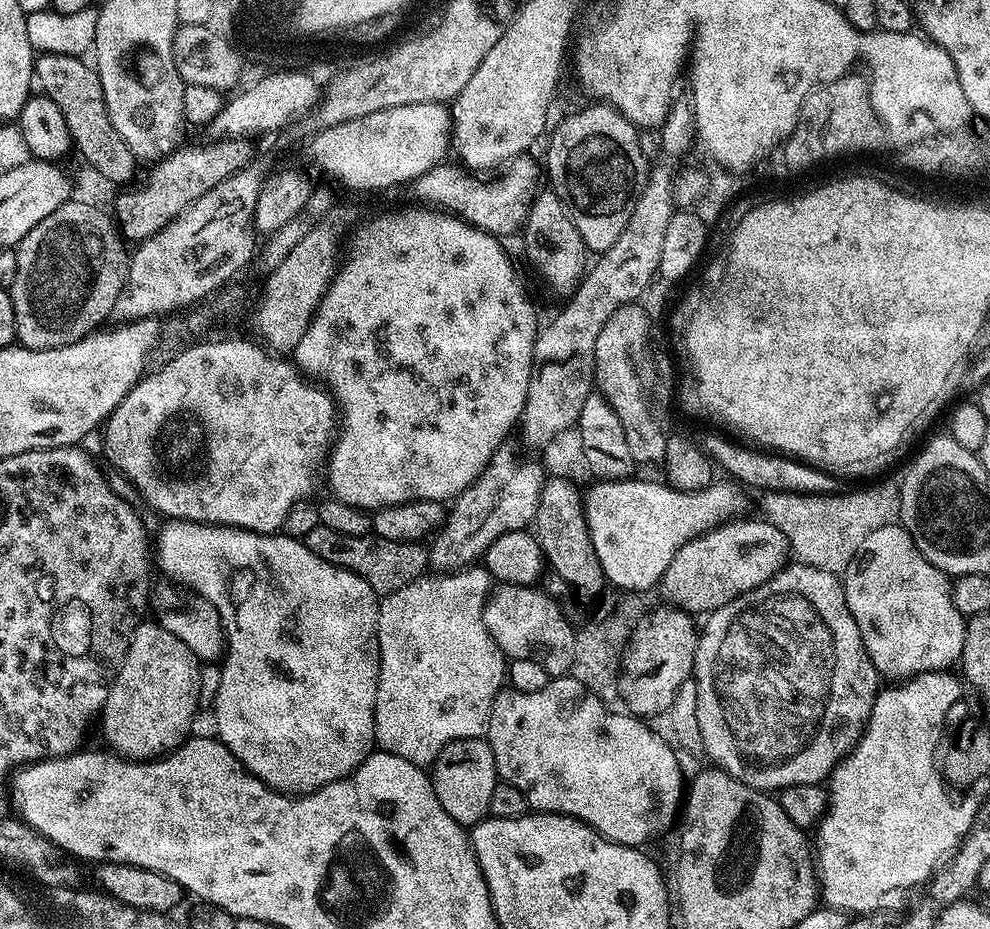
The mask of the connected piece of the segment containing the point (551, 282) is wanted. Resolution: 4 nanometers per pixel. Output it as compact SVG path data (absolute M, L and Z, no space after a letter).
M541 191L532 201L528 217L524 219L523 236L524 252L536 267L537 274L544 279L545 286L561 298L572 296L590 267L590 253L582 242L582 234L578 234L578 226L574 226L568 207L555 191Z

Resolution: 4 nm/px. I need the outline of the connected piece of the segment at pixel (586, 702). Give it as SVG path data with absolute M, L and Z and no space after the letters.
M552 678L545 688L537 692L520 692L517 688L505 686L494 698L494 706L490 710L490 726L486 737L490 750L494 754L497 777L503 783L518 786L522 794L526 794L526 802L529 809L537 812L562 812L566 816L572 816L575 820L581 820L588 824L595 832L601 832L605 838L614 844L625 844L631 848L640 848L643 840L652 840L663 832L672 828L672 823L678 820L682 812L682 801L686 796L686 776L680 769L681 757L677 749L667 739L663 740L654 729L651 723L645 722L635 714L625 714L623 711L616 712L612 716L613 709L605 704L597 693L591 692L582 682L571 678Z

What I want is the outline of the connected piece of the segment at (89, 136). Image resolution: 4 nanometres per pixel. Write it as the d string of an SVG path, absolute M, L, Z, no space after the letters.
M40 54L34 60L34 80L38 85L39 91L43 95L50 98L50 102L54 102L54 106L58 106L58 110L62 110L62 118L66 118L66 126L68 132L72 136L72 142L75 151L80 151L80 156L101 176L104 180L109 180L112 184L124 184L120 186L128 186L133 183L132 175L136 172L138 161L132 155L130 146L126 146L126 142L122 142L122 138L118 134L118 130L114 130L114 126L110 122L110 114L106 110L106 98L102 94L102 82L100 76L96 73L95 67L91 63L87 64L87 59L79 56L63 56L62 54Z

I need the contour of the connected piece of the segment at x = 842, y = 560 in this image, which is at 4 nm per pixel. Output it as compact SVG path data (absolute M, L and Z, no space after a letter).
M897 479L884 480L864 490L846 491L845 494L790 494L788 492L769 492L764 495L764 519L776 525L788 540L789 549L801 564L809 564L818 570L842 574L861 546L863 539L882 526L895 524L900 519L901 488Z

